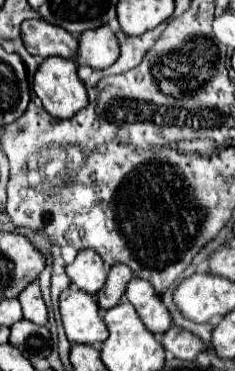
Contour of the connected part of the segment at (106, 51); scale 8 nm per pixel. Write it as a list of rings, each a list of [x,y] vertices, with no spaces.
[[[109,25],[99,29],[89,29],[79,35],[79,47],[75,53],[75,63],[91,69],[105,69],[113,65],[119,57],[119,43]]]

